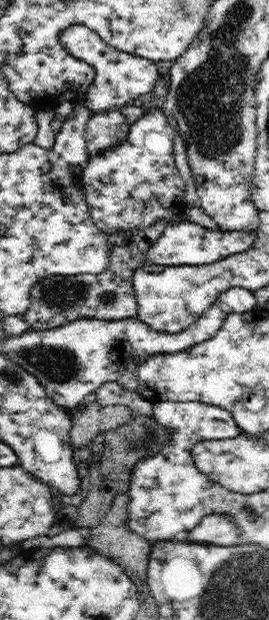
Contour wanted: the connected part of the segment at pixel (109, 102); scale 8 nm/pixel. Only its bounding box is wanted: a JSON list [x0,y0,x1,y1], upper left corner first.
[60,26,159,114]

